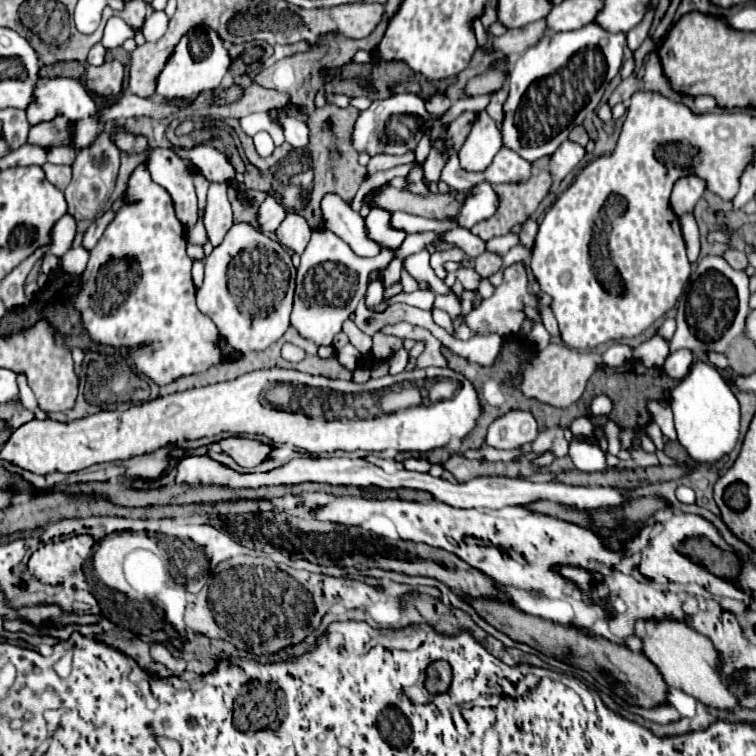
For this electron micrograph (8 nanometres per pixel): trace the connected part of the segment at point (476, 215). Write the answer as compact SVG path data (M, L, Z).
M481 183L473 189L469 189L467 193L471 193L465 199L463 209L459 211L459 225L463 225L465 229L471 229L475 223L489 219L495 209L497 209L497 195L493 193L489 183Z

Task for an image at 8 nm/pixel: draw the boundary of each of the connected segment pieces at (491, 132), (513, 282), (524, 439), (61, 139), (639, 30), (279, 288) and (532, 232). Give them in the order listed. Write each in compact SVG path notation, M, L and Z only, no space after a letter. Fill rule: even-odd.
M479 113L463 147L459 149L459 163L465 171L483 171L501 149L501 135L497 123L485 113Z
M513 263L511 267L503 269L503 283L495 289L495 295L489 299L483 299L483 303L467 315L467 325L477 335L487 335L487 333L497 333L501 337L517 335L521 323L525 321L525 315L523 315L525 305L537 305L537 301L529 293L525 263Z
M511 409L489 425L487 445L497 449L517 449L525 443L531 443L537 433L537 423L529 411Z
M57 115L51 121L41 121L29 127L27 143L43 147L45 151L53 147L71 147L75 141L75 125L67 119L67 115Z
M653 11L647 13L647 19L643 19L643 23L639 23L639 27L633 27L633 29L627 33L627 47L629 47L631 51L637 51L639 45L647 39L649 27L651 27L651 19L653 19Z
M233 223L233 227L227 231L221 245L213 247L211 255L205 257L205 281L197 291L197 307L215 323L215 327L219 329L219 335L225 337L227 343L242 355L253 351L265 351L275 341L279 341L291 325L289 315L293 309L295 277L297 277L297 269L291 263L291 253L279 241L267 237L259 227L251 223ZM241 251L253 253L245 269L247 269L247 279L255 279L255 301L251 291L249 301L243 301L243 307L239 307L235 297L231 295L229 279L227 279L229 263ZM265 251L273 251L277 255L279 267L285 267L285 269L277 269L277 265L271 265L271 269L265 269Z
M529 219L523 223L521 227L521 233L519 233L519 245L531 249L533 243L535 243L535 237L537 237L537 231L539 231L539 223L535 219Z

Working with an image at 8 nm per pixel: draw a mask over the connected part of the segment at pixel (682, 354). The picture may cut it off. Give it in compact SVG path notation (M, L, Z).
M679 349L667 357L663 369L673 379L685 379L685 375L691 371L691 365L693 365L693 353L689 349Z

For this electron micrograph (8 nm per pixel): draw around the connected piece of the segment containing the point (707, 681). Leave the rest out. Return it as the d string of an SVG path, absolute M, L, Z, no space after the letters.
M645 619L643 629L643 655L657 667L667 685L677 687L711 707L733 709L739 705L737 689L727 689L723 677L717 673L717 651L705 635L697 633L691 625L683 625L679 619Z

